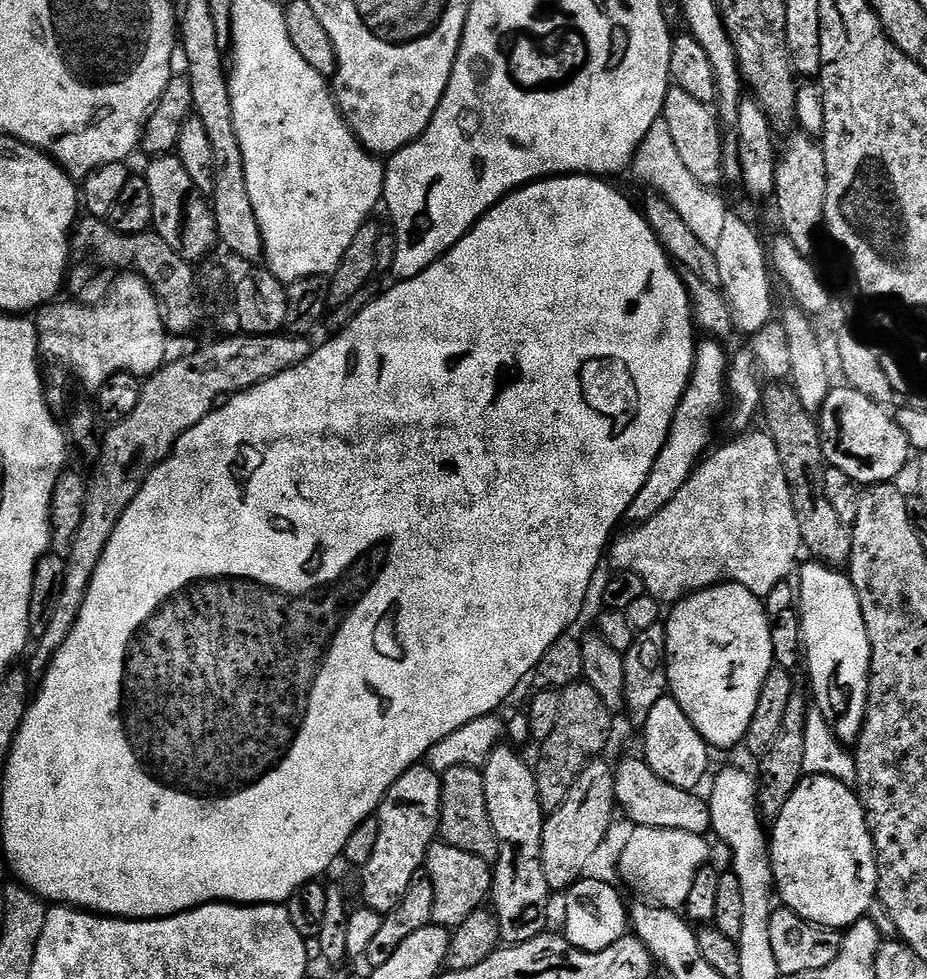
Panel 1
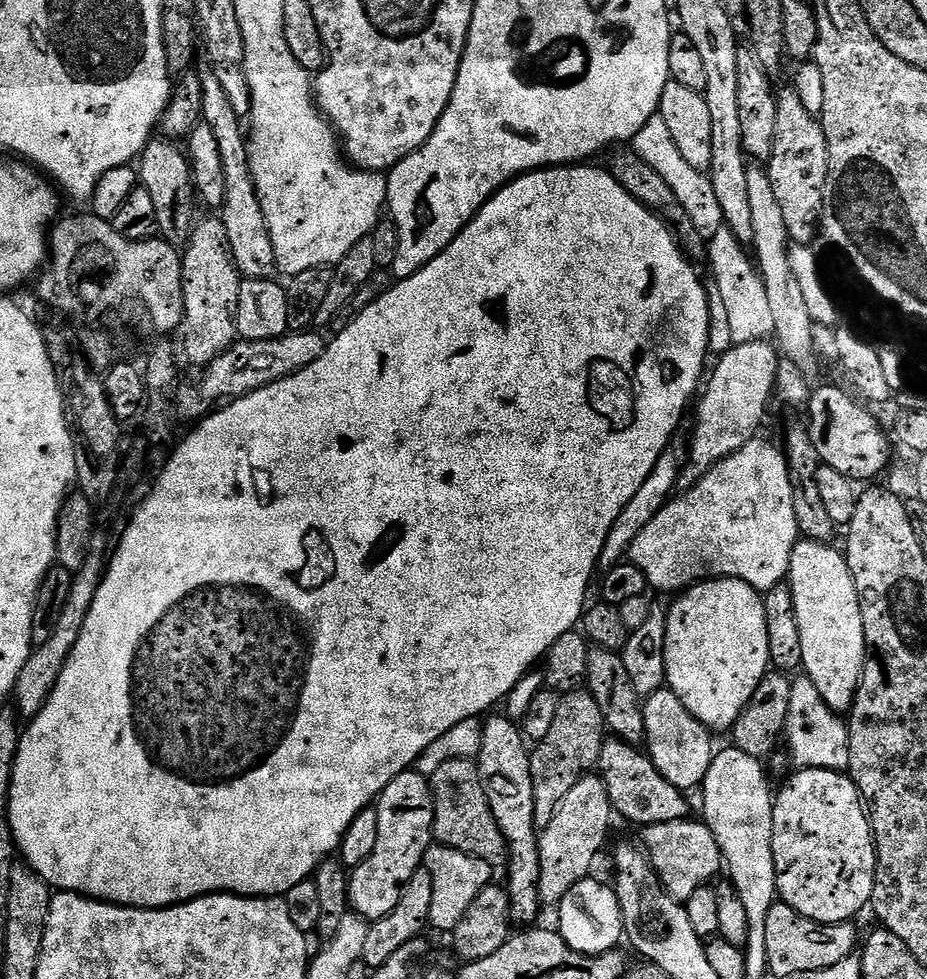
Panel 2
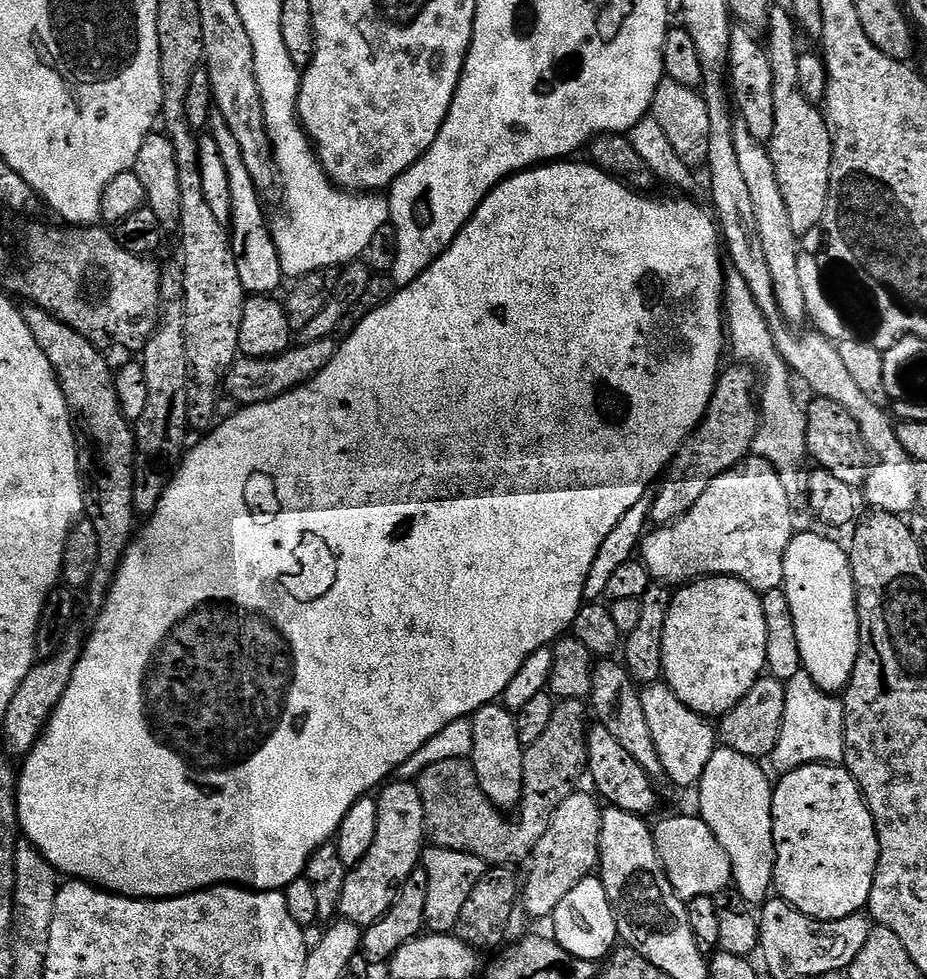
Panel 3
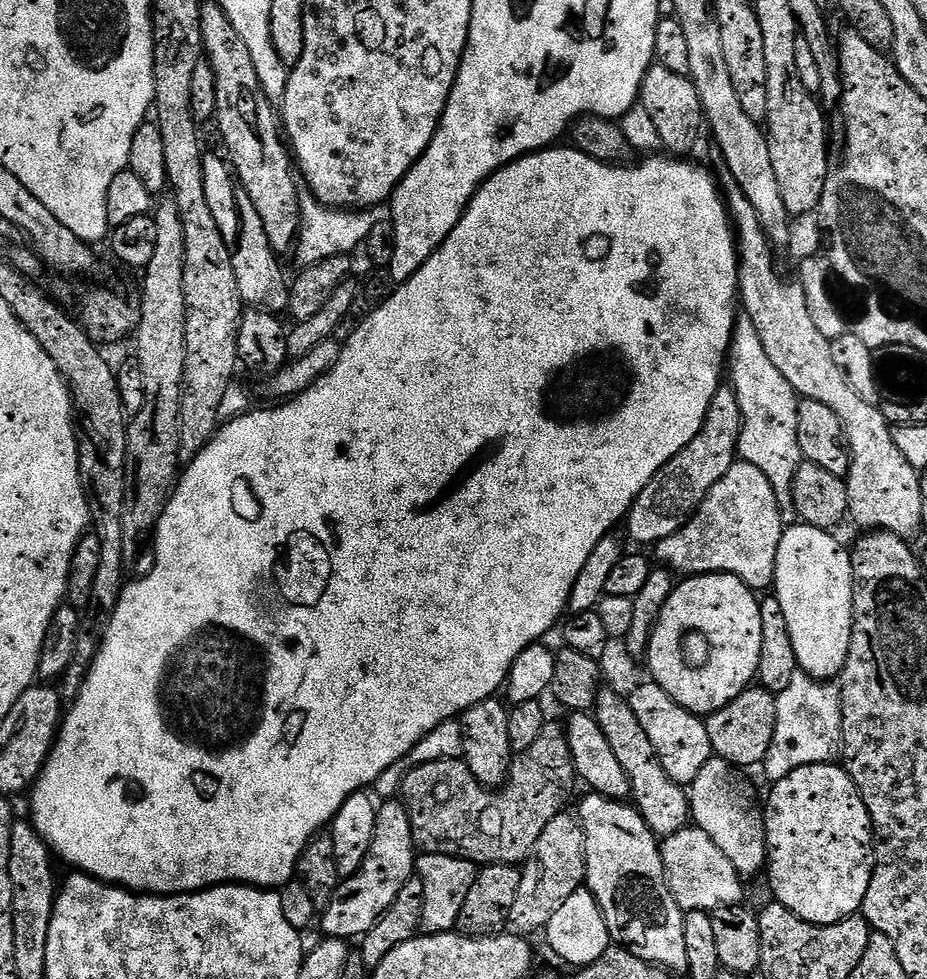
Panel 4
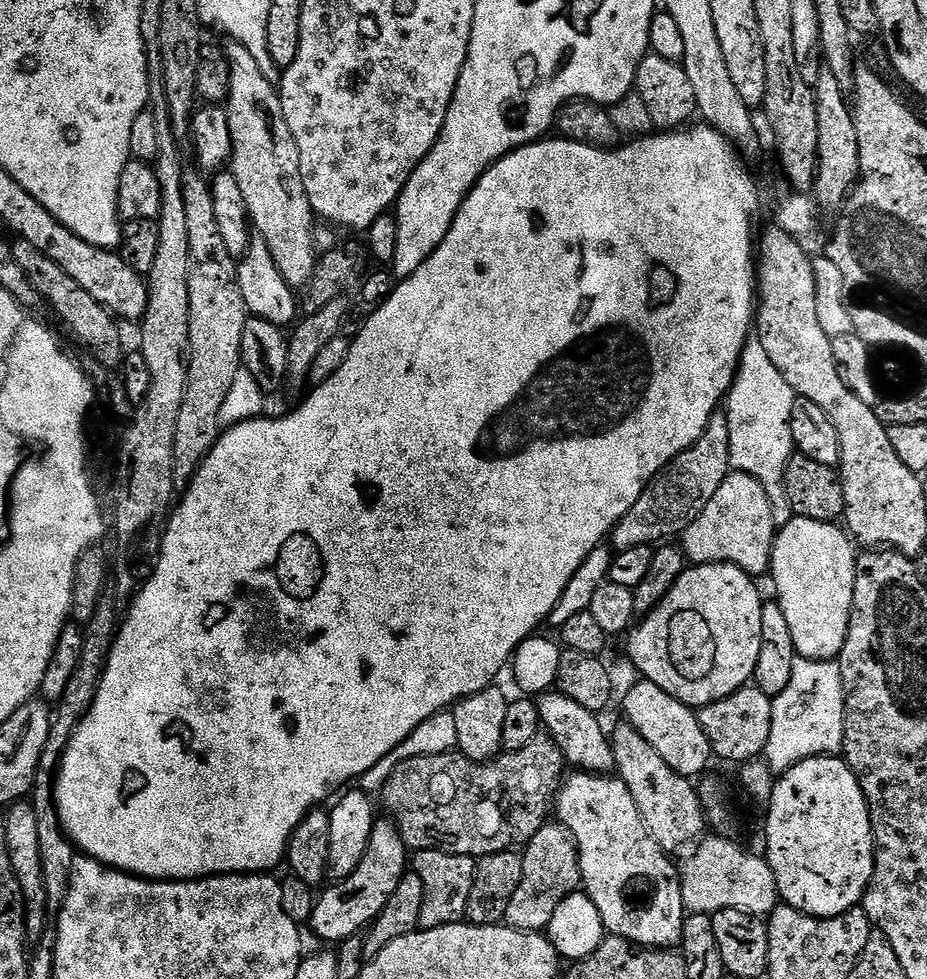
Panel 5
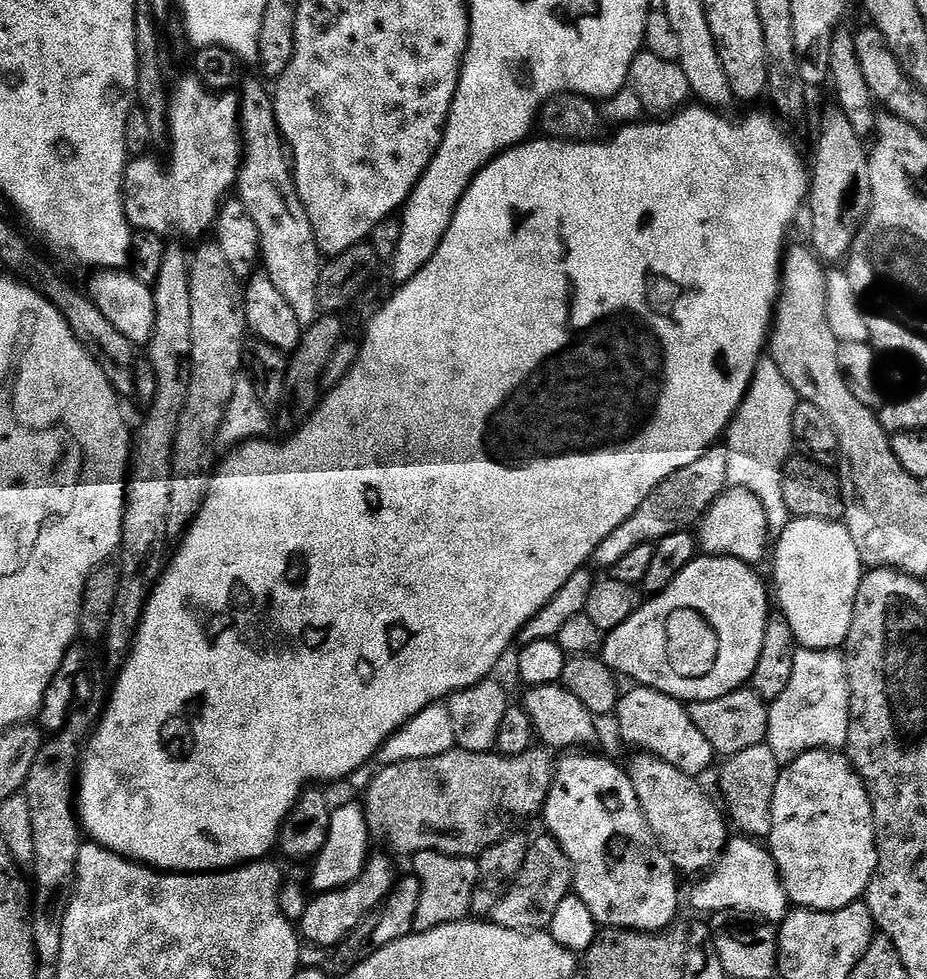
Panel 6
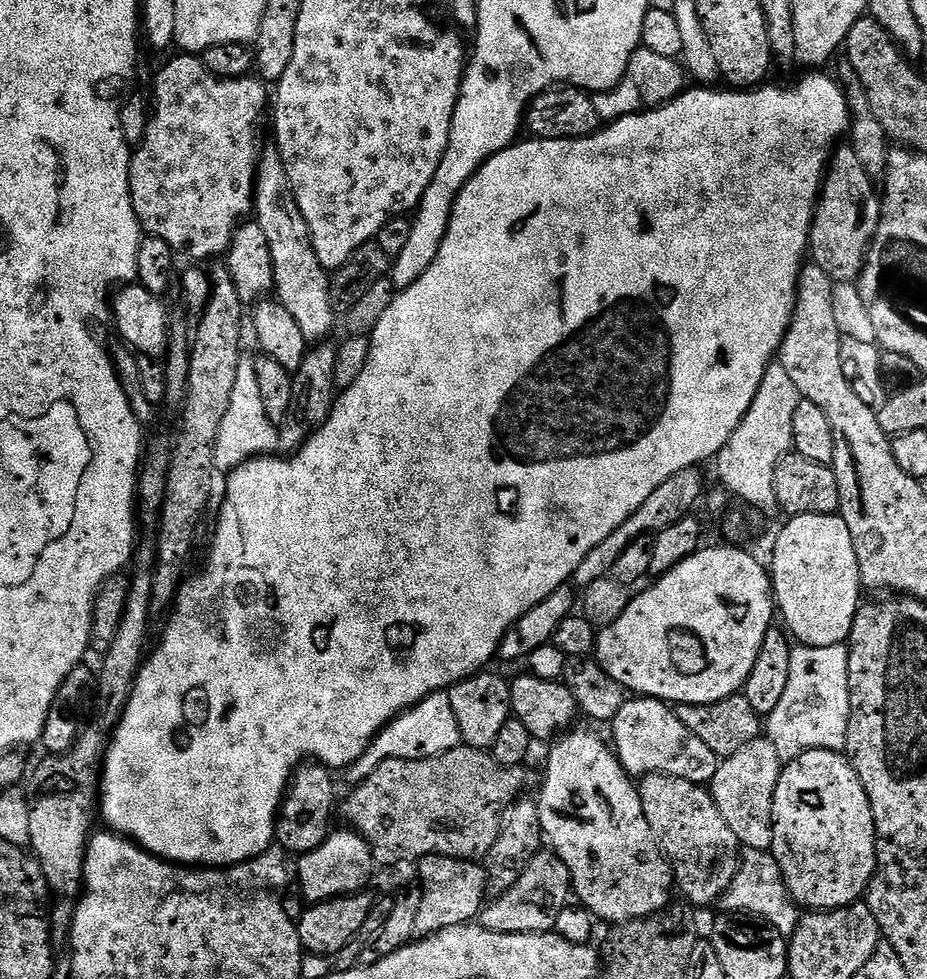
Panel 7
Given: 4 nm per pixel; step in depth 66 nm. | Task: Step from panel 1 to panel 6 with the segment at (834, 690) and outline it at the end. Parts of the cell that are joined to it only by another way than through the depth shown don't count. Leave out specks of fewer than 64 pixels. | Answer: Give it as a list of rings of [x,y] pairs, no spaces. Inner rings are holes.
[[[792,518],[785,528],[785,532],[774,544],[774,556],[776,552],[776,592],[774,588],[774,596],[780,599],[779,611],[790,622],[790,630],[794,630],[796,642],[800,648],[813,648],[814,650],[840,650],[843,649],[844,643],[848,641],[850,634],[851,619],[854,616],[855,595],[858,594],[858,586],[861,578],[866,571],[864,563],[860,561],[858,554],[858,546],[854,546],[854,538],[850,538],[850,530],[848,525],[835,520],[815,520],[814,518]]]

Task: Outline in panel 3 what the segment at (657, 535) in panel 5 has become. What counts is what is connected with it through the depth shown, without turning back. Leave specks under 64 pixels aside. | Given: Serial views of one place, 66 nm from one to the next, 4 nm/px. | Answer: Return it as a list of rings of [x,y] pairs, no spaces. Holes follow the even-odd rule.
[[[727,365],[717,377],[714,394],[706,414],[700,419],[700,425],[693,428],[692,435],[672,457],[666,475],[659,481],[656,496],[654,492],[651,497],[650,520],[653,525],[672,524],[682,518],[682,514],[688,512],[690,506],[702,498],[702,494],[706,494],[706,486],[710,486],[714,478],[739,464],[753,451],[760,420],[760,409],[754,395],[758,380],[749,365],[733,365]]]

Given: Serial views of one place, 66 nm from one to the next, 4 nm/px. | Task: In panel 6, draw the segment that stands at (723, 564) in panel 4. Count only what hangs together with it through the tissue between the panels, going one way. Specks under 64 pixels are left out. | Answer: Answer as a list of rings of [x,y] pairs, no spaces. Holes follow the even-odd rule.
[[[727,487],[698,521],[698,548],[705,556],[729,556],[756,566],[764,555],[769,555],[770,537],[766,510],[750,490]]]

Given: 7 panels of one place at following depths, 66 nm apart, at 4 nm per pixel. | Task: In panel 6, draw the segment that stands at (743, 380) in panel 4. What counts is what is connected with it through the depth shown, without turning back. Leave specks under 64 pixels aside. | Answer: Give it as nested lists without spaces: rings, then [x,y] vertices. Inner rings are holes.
[[[770,358],[761,359],[724,438],[729,485],[750,490],[762,502],[766,510],[768,535],[774,540],[780,538],[792,519],[783,497],[781,482],[783,468],[794,450],[793,416],[799,401],[796,391],[777,364]]]

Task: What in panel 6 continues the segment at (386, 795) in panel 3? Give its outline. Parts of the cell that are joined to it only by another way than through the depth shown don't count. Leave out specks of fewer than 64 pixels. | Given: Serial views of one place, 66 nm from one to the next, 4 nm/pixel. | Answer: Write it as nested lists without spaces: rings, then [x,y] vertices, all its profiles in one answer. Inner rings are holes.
[[[369,855],[368,864],[353,884],[334,892],[321,892],[315,898],[309,899],[306,914],[298,921],[299,935],[307,943],[309,940],[320,948],[332,949],[339,946],[346,937],[353,935],[357,926],[363,920],[369,919],[383,905],[396,885],[398,871],[396,872],[395,866],[392,865],[393,857],[388,856]]]

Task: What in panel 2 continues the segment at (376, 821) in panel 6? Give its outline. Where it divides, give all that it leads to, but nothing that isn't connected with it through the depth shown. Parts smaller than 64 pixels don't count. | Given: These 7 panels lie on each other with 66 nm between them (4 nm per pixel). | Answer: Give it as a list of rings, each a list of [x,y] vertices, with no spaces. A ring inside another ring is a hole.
[[[587,690],[565,692],[558,702],[558,715],[554,717],[554,726],[550,726],[550,734],[547,740],[537,741],[531,751],[531,782],[534,783],[534,820],[537,829],[543,830],[548,824],[550,804],[548,808],[548,776],[552,779],[553,801],[559,802],[565,794],[583,776],[589,775],[600,763],[600,751],[606,739],[606,725],[602,718],[602,710],[598,710],[598,702]],[[447,760],[442,762],[442,766],[438,766],[430,779],[434,798],[432,835],[435,843],[462,850],[493,866],[503,865],[506,860],[506,845],[492,817],[490,802],[486,802],[486,790],[482,790],[476,761]]]

